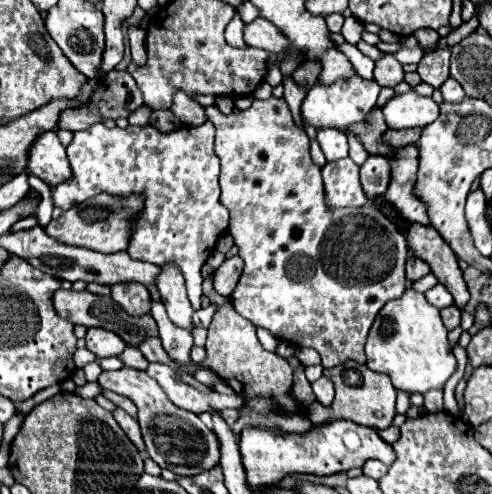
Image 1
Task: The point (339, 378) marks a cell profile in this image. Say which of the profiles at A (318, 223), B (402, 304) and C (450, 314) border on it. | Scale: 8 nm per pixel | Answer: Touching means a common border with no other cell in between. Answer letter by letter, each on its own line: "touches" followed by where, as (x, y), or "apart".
A: touches (346, 362)
B: touches (382, 373)
C: apart

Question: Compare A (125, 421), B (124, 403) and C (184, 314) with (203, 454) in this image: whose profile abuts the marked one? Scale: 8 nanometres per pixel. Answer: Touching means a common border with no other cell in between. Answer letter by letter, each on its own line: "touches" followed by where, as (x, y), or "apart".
A: touches (141, 435)
B: touches (124, 396)
C: apart

